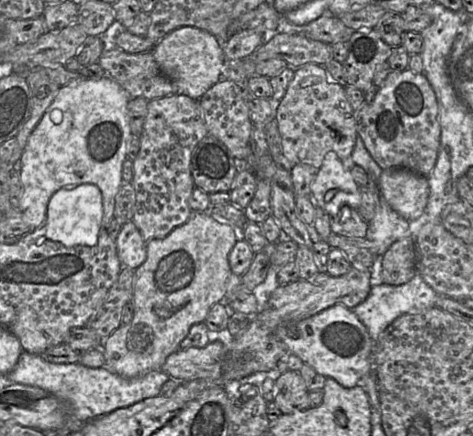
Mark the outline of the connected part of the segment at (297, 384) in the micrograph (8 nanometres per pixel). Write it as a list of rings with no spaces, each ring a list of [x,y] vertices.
[[[287,370],[273,375],[274,402],[282,414],[292,414],[311,408],[309,391],[299,371]]]

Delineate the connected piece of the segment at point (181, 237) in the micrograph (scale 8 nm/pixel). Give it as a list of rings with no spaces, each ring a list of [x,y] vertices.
[[[192,211],[189,219],[166,237],[147,241],[147,257],[134,270],[133,318],[129,324],[121,324],[103,340],[104,367],[126,378],[161,370],[167,357],[179,349],[191,326],[204,322],[215,303],[224,302],[227,281],[232,274],[228,256],[239,238],[242,237],[237,228],[218,219],[210,211]]]

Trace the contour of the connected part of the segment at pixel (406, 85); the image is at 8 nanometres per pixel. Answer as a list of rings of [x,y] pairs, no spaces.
[[[391,71],[374,99],[356,113],[358,135],[382,169],[405,168],[428,178],[440,147],[441,128],[435,92],[423,73]]]

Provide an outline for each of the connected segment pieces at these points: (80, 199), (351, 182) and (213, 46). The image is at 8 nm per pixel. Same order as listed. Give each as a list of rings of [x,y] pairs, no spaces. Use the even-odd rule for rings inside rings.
[[[91,183],[69,185],[57,190],[50,198],[45,222],[45,236],[66,247],[94,246],[97,243],[103,219],[101,190]]]
[[[329,152],[316,170],[311,183],[311,197],[330,217],[344,206],[358,209],[361,202],[360,187],[344,160],[336,153]]]
[[[191,26],[172,30],[153,47],[155,61],[161,72],[173,83],[177,93],[199,100],[205,92],[223,78],[225,56],[217,38]]]

